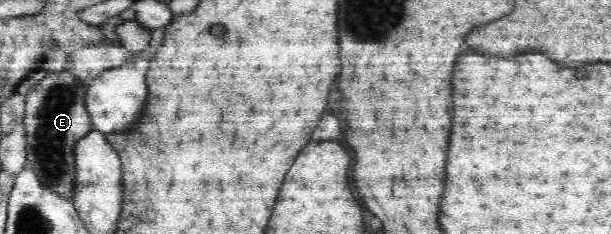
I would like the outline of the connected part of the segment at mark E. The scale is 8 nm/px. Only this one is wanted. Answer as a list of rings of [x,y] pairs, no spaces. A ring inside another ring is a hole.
[[[65,69],[59,75],[47,75],[33,87],[33,91],[29,91],[29,95],[24,96],[26,167],[32,169],[45,187],[64,197],[65,201],[70,201],[74,188],[72,151],[76,142],[93,127],[86,110],[87,92],[88,88],[81,78]]]

